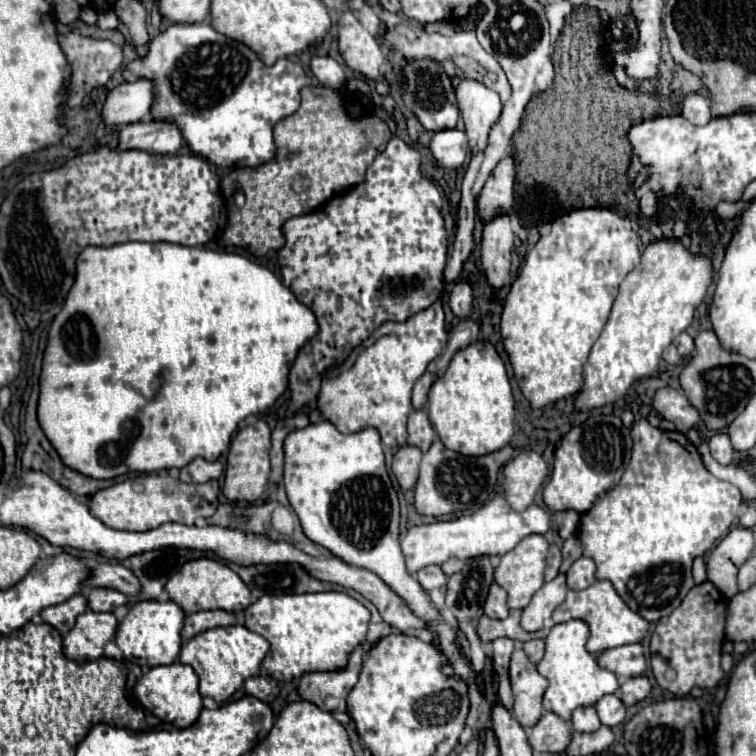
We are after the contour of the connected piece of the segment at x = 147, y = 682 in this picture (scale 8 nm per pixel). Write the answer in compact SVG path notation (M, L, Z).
M182 663L152 667L146 675L142 675L142 681L138 679L134 691L138 701L150 713L154 713L158 719L168 721L176 727L190 727L202 711L202 697L198 693L198 675L192 671L192 667Z

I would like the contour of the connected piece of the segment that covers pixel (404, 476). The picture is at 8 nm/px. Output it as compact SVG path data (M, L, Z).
M404 445L394 453L392 471L394 471L402 491L414 489L414 485L418 481L420 459L422 459L422 451L418 447L412 447L412 445Z

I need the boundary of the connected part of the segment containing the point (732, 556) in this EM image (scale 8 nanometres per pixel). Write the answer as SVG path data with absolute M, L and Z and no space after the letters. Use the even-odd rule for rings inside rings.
M732 527L730 533L714 547L706 559L708 581L712 581L720 593L728 599L738 593L736 575L740 565L750 557L754 549L754 535L746 527Z

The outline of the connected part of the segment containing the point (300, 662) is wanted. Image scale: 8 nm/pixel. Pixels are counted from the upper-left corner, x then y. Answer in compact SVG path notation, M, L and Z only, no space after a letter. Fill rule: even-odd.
M328 591L328 593L283 593L282 595L264 595L244 611L246 629L262 635L270 643L270 651L262 661L264 671L276 681L294 681L304 673L312 671L340 671L346 667L350 653L366 641L366 631L370 623L370 611L356 599L346 593Z

